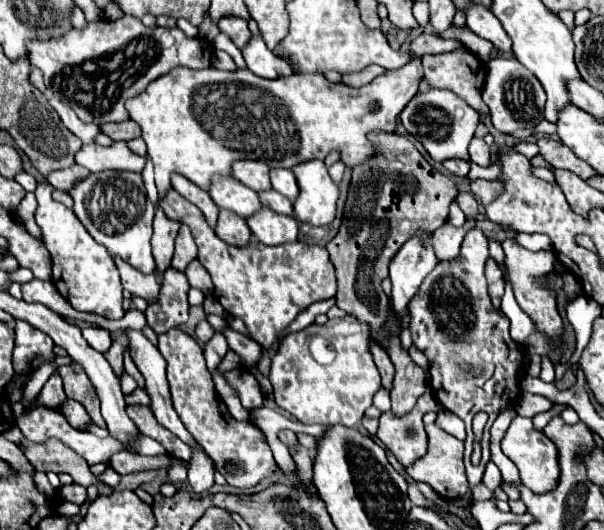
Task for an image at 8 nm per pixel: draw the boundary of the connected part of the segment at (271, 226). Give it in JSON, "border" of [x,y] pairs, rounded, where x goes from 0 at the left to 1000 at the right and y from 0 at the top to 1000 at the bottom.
{"border":[[[444,391],[424,398],[407,421],[417,443],[437,462],[467,462],[493,451],[493,417],[477,406],[460,406]]]}

